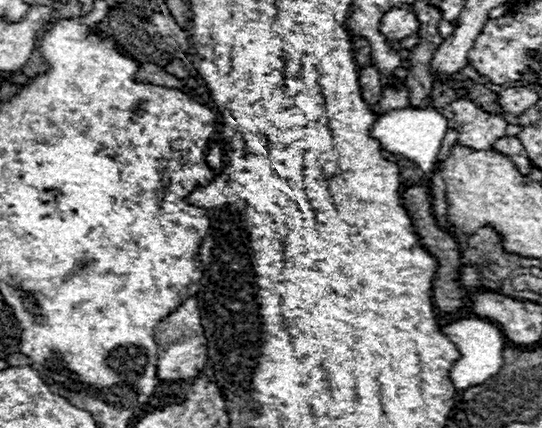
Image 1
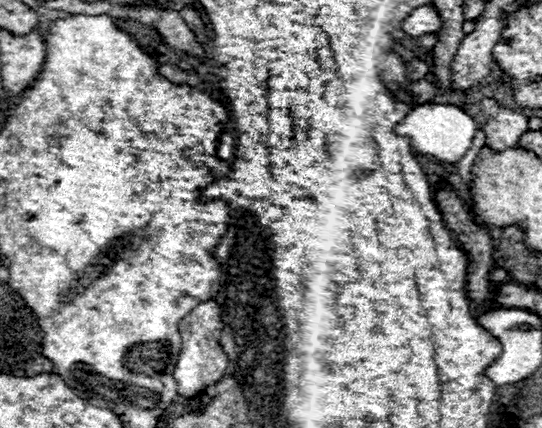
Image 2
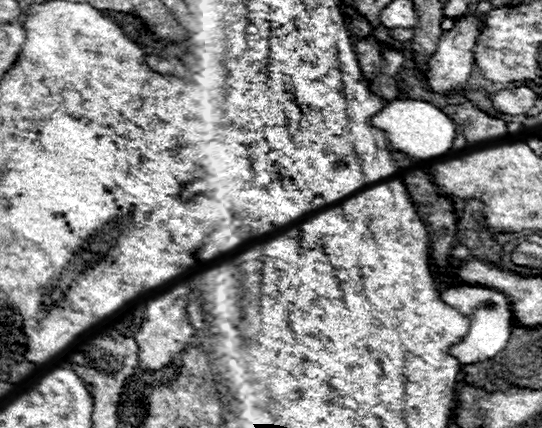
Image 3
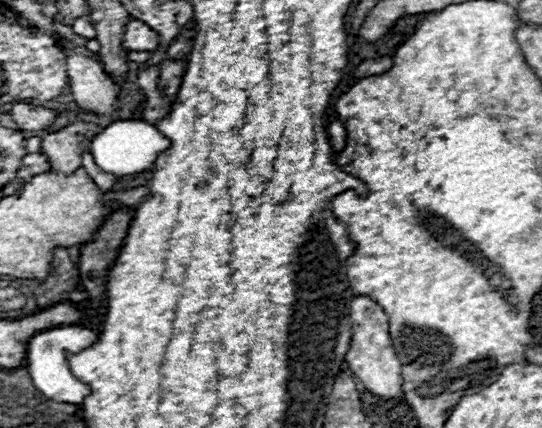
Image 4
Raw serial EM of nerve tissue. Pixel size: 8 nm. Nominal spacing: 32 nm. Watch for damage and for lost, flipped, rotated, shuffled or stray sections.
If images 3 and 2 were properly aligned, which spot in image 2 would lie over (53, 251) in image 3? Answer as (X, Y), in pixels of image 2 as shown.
(71, 256)

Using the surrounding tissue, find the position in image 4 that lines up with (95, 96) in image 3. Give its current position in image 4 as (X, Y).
(445, 97)

